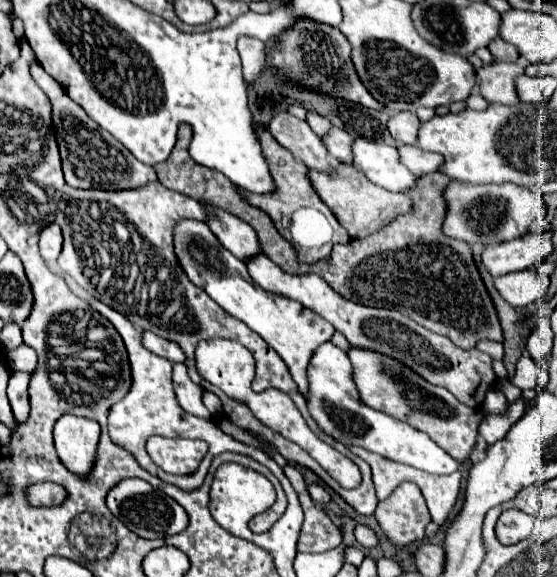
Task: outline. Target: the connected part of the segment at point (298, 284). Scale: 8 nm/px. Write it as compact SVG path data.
M264 254L254 256L254 260L250 260L250 264L246 264L246 268L258 286L262 286L268 292L288 296L292 300L298 300L300 304L306 304L306 308L310 308L312 312L326 318L338 332L342 332L352 346L376 350L380 354L386 354L386 356L392 356L392 358L404 362L406 366L414 368L414 372L418 372L424 380L450 390L458 400L462 400L470 408L482 406L484 394L492 388L492 384L496 380L490 356L478 352L476 348L462 350L462 348L454 346L446 336L426 330L424 326L406 318L398 310L370 308L370 306L350 302L350 300L342 298L340 294L336 294L318 274L302 274L302 276L286 274Z

